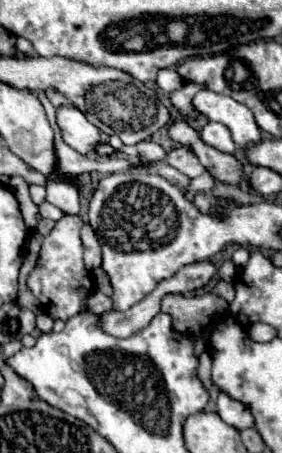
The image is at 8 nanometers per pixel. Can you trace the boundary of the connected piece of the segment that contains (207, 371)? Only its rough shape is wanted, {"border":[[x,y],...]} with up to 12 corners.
{"border":[[208,351],[199,357],[196,370],[206,390],[211,381],[212,357]]}

